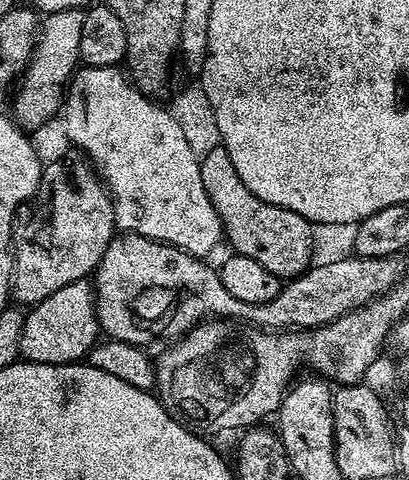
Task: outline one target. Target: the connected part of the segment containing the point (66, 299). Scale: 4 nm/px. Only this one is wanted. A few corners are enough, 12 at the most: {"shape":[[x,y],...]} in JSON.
{"shape":[[89,278],[26,311],[20,356],[76,363],[99,342]]}

